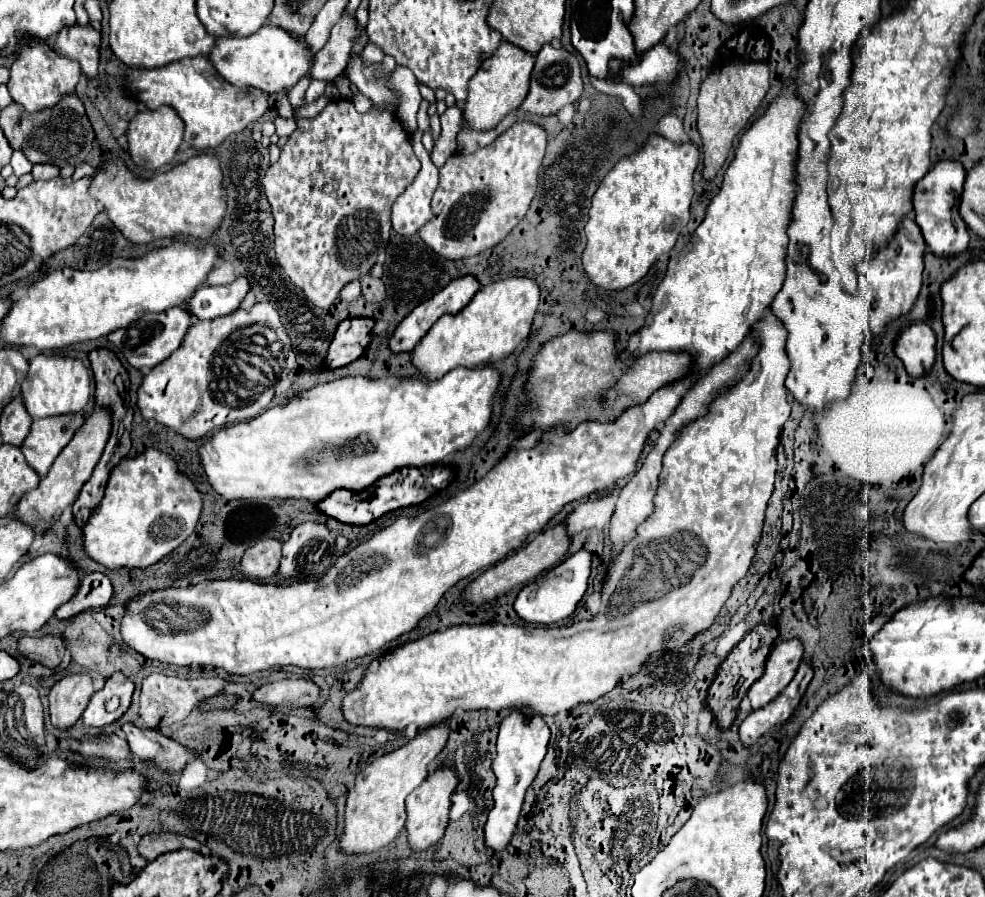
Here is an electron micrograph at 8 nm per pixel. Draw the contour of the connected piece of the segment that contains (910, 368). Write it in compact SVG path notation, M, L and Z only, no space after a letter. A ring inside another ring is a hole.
M911 324L905 328L895 344L895 354L903 360L907 372L911 376L927 376L931 372L937 352L937 338L927 324Z

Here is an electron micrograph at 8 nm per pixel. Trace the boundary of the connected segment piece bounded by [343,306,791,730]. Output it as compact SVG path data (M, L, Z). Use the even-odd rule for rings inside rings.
M771 306L765 310L765 314L753 324L751 328L751 336L755 340L755 344L759 346L759 352L751 358L749 362L749 372L735 382L735 386L729 386L727 390L719 392L713 402L707 408L707 414L685 424L683 430L679 430L677 440L671 444L671 448L667 450L665 458L663 458L663 472L659 476L659 490L655 496L655 512L637 528L637 536L623 548L623 552L619 554L613 572L609 574L607 584L603 586L603 594L601 594L601 612L591 618L591 620L581 620L573 626L515 626L515 624L477 624L477 626L451 626L447 630L441 632L433 632L429 636L423 636L419 640L407 642L405 646L397 648L393 654L389 654L375 672L367 672L365 678L361 680L361 684L349 692L343 700L343 716L357 726L377 726L377 728L385 728L385 730L405 730L409 724L417 724L419 728L429 728L435 724L441 724L445 720L449 720L451 716L461 716L467 710L505 710L505 708L531 708L537 714L541 712L541 716L555 716L559 712L569 712L571 708L575 708L581 702L591 702L597 700L599 696L607 694L613 690L613 686L621 680L623 674L635 674L639 670L639 666L647 660L649 654L657 652L657 650L675 650L681 648L685 642L689 642L691 638L695 638L695 634L707 630L717 612L721 610L721 606L727 602L731 588L735 582L739 582L749 566L751 566L751 558L755 556L755 548L757 542L761 538L761 528L763 528L763 518L765 518L765 508L767 502L771 498L773 492L773 482L775 482L775 472L777 472L777 458L775 458L775 450L779 446L779 438L781 438L781 430L783 424L789 420L791 416L791 406L787 402L787 388L785 388L785 378L787 372L791 370L791 360L787 360L787 352L785 352L785 344L787 344L787 328L783 328L783 322L771 312Z

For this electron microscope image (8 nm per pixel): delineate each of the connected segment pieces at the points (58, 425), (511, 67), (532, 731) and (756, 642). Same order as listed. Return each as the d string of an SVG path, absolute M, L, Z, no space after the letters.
M61 414L51 418L33 420L31 432L25 438L21 450L29 462L31 468L43 478L59 452L65 448L65 444L73 438L75 430L81 428L85 418L81 414Z
M501 42L499 50L489 60L483 62L479 72L469 82L469 98L463 110L467 126L475 130L489 130L495 128L505 118L505 114L517 110L521 102L527 98L533 66L535 56L523 52L523 48L515 48L513 44Z
M511 712L499 726L497 738L497 754L493 758L493 772L497 776L497 786L493 788L495 806L489 812L485 822L485 846L495 852L507 850L519 822L519 812L523 806L523 798L531 782L537 778L539 764L545 758L549 744L549 726L541 716L525 716L523 712Z
M759 624L757 628L753 628L733 650L731 654L723 660L723 664L719 666L717 670L717 676L713 680L713 684L709 686L709 692L707 692L707 700L705 700L705 706L711 710L715 722L719 724L721 730L727 730L731 728L735 716L737 716L737 710L739 710L739 702L743 700L743 696L747 694L747 690L751 688L751 684L761 676L763 668L765 668L765 660L771 652L771 644L773 640L777 638L777 628L775 626L765 626L765 624Z

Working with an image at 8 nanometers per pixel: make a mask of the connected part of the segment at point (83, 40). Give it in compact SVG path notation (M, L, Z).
M71 26L63 28L57 36L55 50L67 58L73 58L81 64L81 70L95 78L99 74L99 42L101 32L91 26Z

